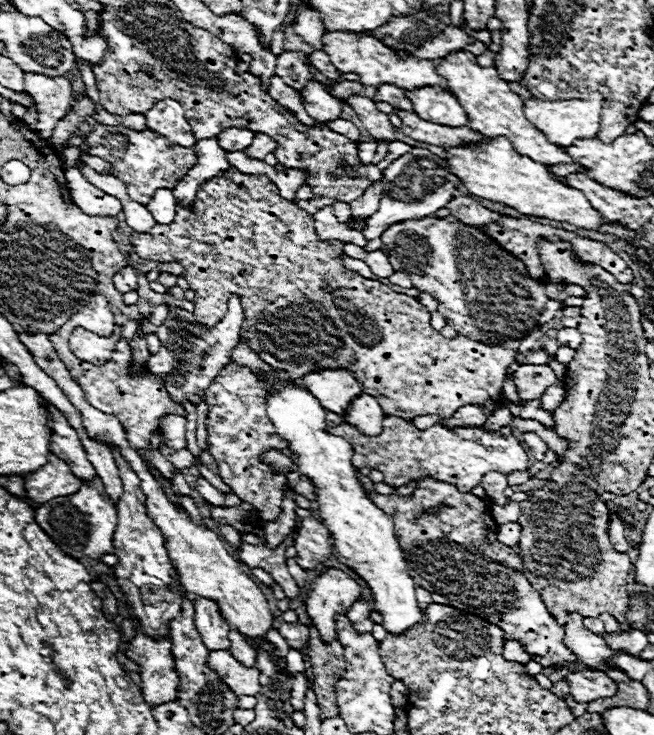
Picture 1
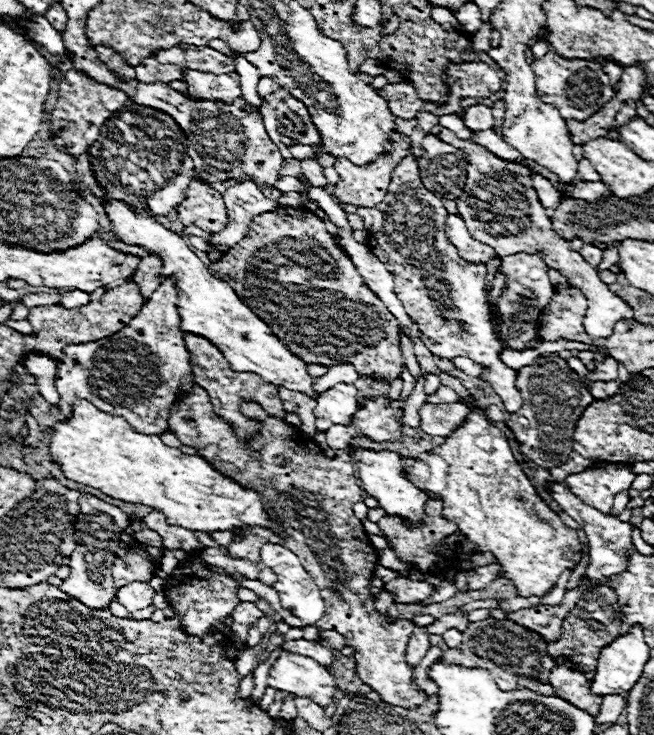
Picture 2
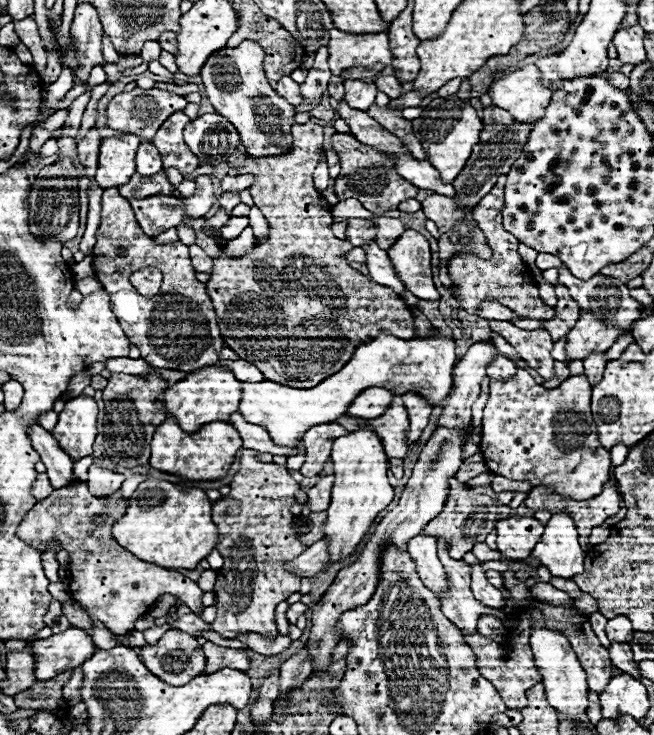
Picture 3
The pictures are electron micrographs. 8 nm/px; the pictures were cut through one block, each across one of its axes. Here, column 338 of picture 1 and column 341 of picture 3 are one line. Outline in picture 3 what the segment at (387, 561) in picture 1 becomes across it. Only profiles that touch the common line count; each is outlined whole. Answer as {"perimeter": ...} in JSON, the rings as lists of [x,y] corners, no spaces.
{"perimeter":[[[372,430],[350,432],[344,438],[336,438],[332,446],[332,462],[334,462],[334,488],[328,518],[324,522],[324,536],[328,538],[330,564],[336,564],[354,554],[358,544],[364,540],[368,530],[374,524],[378,512],[382,512],[394,498],[394,490],[388,484],[384,448]]]}

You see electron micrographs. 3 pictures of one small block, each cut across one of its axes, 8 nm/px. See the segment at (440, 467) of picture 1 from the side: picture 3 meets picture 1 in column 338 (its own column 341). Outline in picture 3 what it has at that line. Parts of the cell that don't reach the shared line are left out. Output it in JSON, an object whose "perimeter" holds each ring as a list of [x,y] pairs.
{"perimeter":[[[320,424],[316,428],[310,428],[302,438],[302,444],[306,446],[306,462],[300,468],[300,472],[308,478],[318,476],[326,460],[330,458],[332,442],[346,434],[348,430],[342,428],[340,424]]]}

